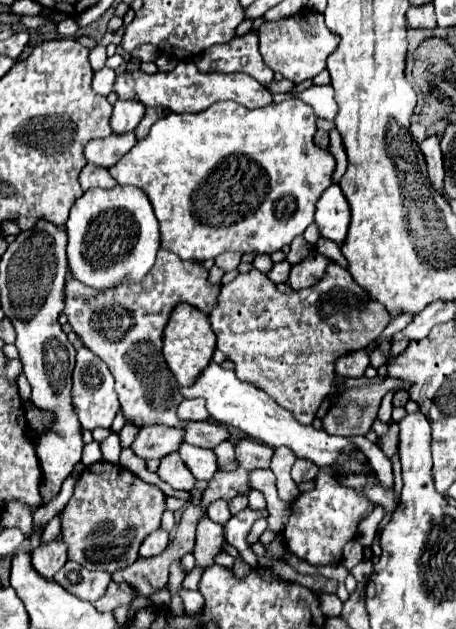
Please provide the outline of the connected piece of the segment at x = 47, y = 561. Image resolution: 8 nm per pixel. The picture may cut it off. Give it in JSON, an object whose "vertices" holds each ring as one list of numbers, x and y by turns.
{"vertices":[[52,540,48,544,42,544,32,552,32,564,38,574,44,578,52,578,64,564,66,564,66,548,64,542]]}

